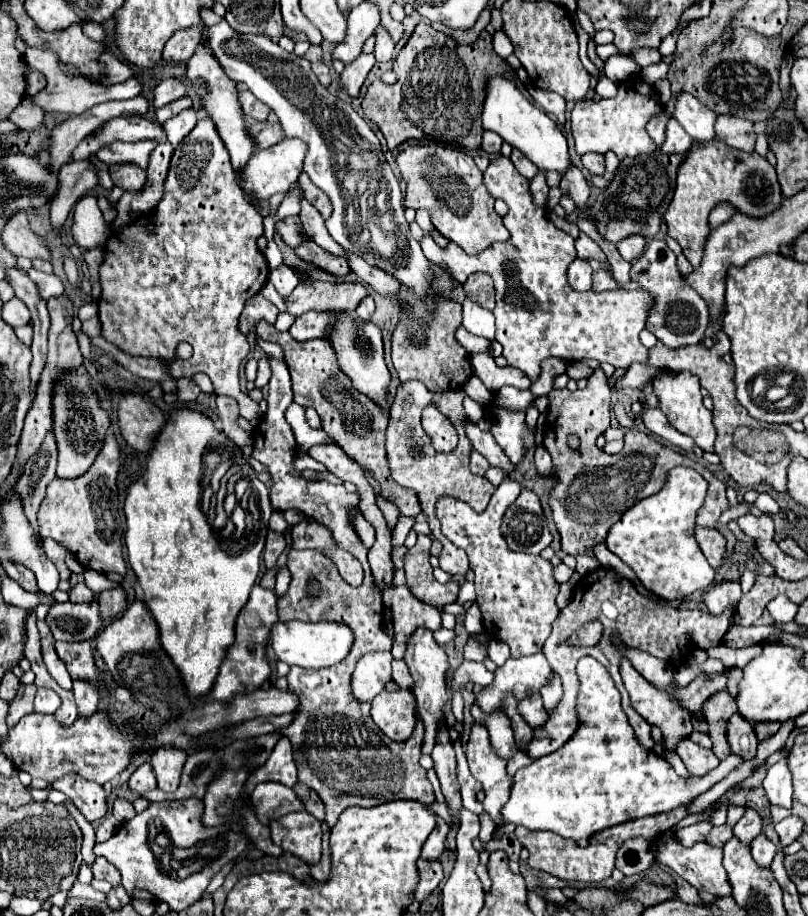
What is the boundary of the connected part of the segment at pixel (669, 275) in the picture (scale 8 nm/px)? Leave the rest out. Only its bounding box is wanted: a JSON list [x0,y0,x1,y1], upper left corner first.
[631,239,709,349]

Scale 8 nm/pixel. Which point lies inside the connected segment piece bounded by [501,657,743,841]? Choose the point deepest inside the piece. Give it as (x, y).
(602, 776)

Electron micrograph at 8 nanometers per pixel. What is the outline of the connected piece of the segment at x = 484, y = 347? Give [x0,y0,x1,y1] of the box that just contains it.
[457,327,491,355]

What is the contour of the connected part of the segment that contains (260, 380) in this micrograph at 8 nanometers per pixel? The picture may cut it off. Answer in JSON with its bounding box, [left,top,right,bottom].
[255,357,271,389]

